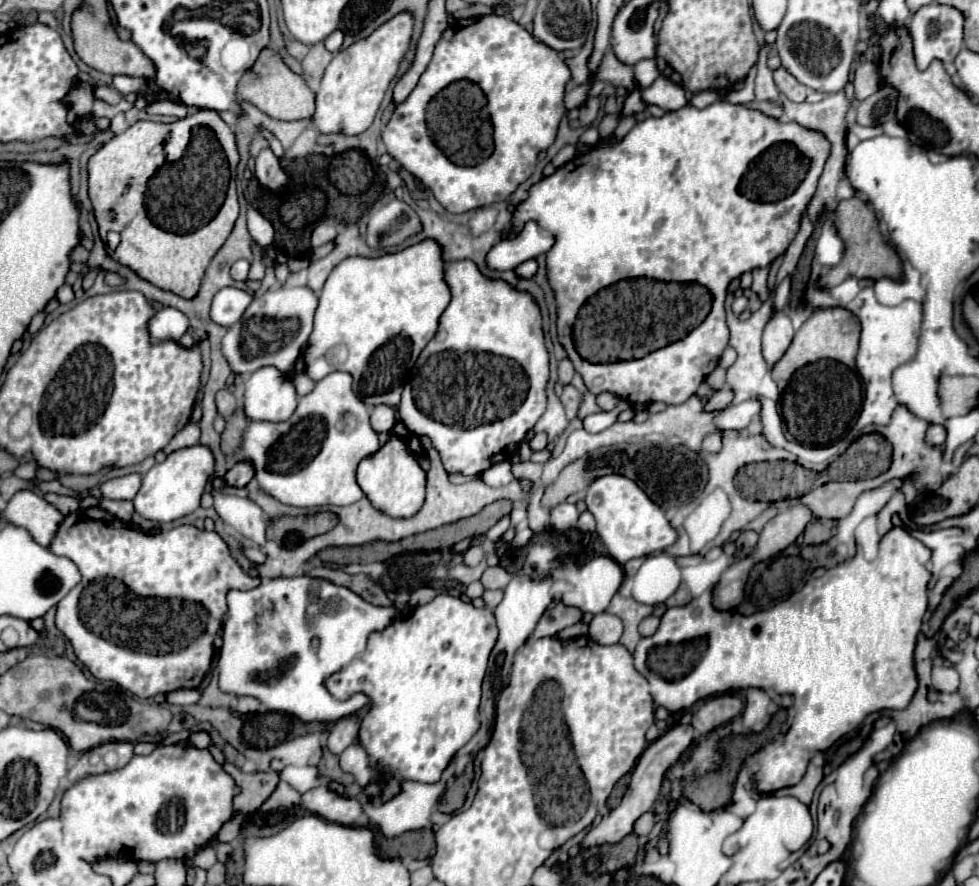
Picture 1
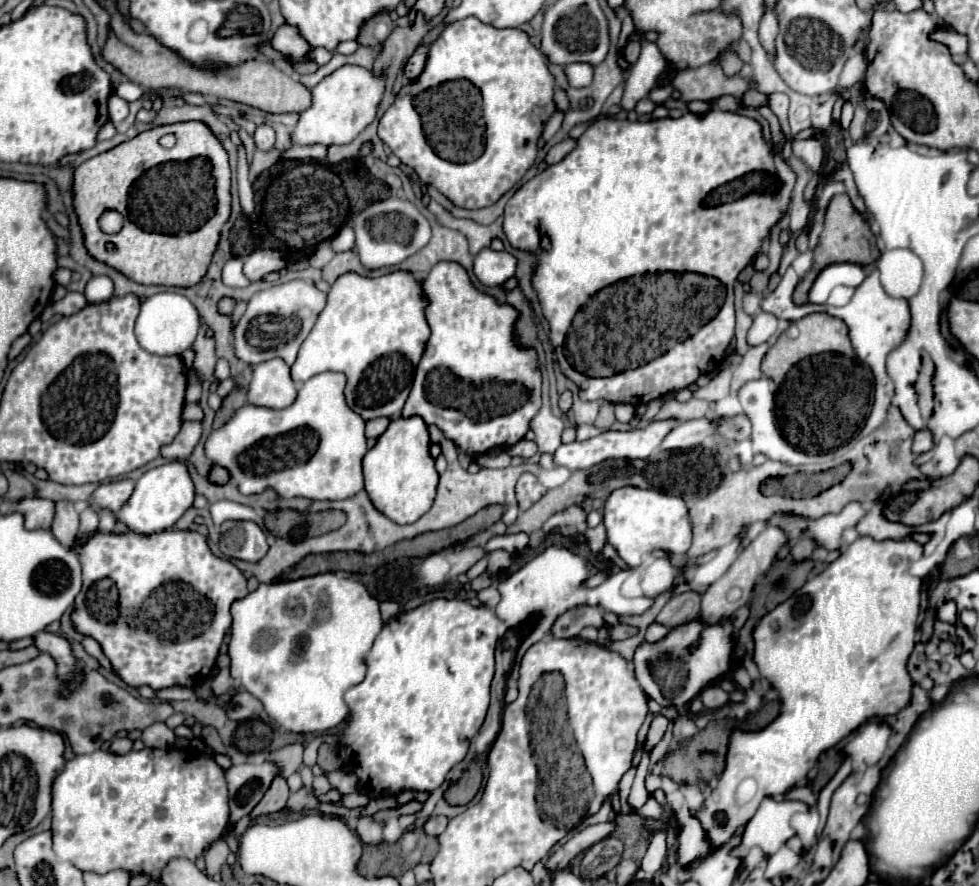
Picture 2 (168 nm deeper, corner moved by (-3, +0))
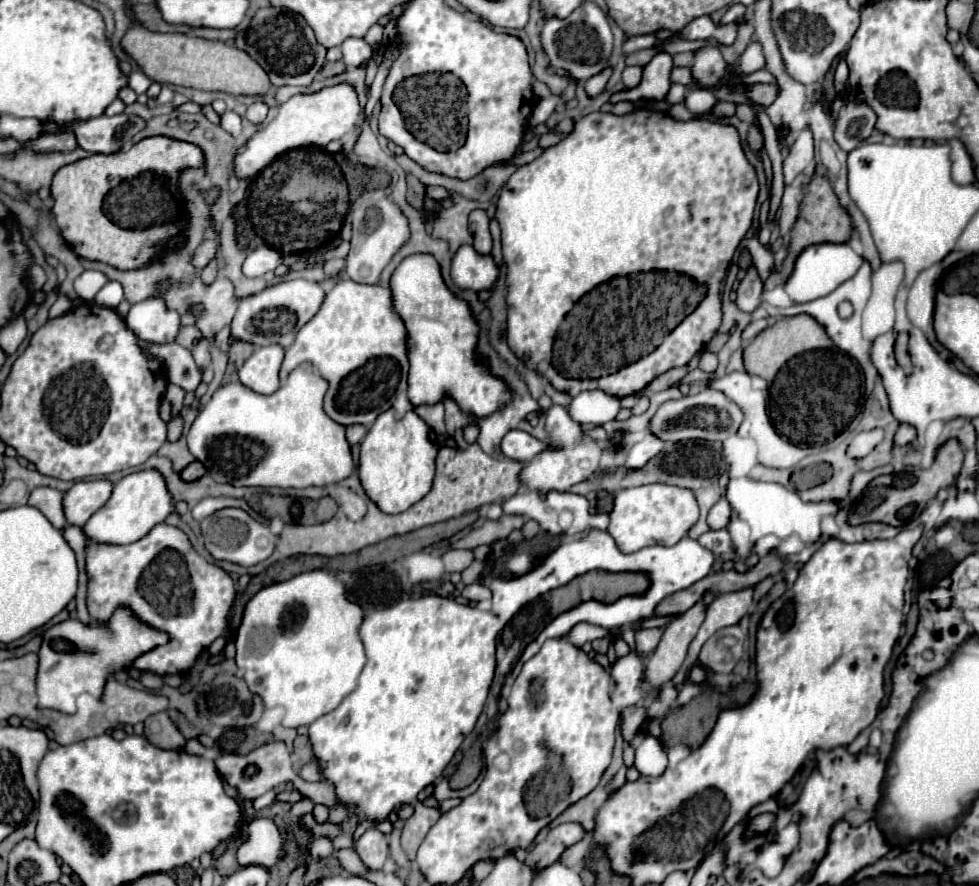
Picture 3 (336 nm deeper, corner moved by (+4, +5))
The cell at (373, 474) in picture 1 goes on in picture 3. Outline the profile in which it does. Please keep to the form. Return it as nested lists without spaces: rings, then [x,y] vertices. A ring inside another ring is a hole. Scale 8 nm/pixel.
[[[394,409],[380,413],[360,445],[358,475],[366,495],[384,513],[406,511],[430,491],[436,453],[438,447],[428,439],[428,425],[414,411],[408,411],[402,419],[394,419]]]

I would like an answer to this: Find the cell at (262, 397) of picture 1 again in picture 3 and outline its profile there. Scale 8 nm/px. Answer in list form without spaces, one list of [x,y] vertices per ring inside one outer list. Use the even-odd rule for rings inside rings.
[[[280,345],[258,347],[238,369],[240,381],[256,393],[270,395],[280,387],[278,369],[284,359],[284,349]]]

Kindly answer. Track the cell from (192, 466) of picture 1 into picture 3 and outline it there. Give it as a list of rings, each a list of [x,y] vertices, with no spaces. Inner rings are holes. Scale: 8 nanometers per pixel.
[[[138,471],[130,473],[124,479],[120,479],[114,489],[110,499],[106,501],[104,507],[100,507],[82,527],[86,539],[92,543],[108,543],[108,545],[124,545],[124,543],[134,543],[140,537],[144,537],[154,525],[162,523],[170,513],[174,511],[174,501],[170,497],[170,491],[166,487],[164,477],[154,471]]]

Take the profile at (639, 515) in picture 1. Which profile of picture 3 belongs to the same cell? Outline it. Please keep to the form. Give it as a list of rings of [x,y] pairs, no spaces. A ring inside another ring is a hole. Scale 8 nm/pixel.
[[[660,483],[638,485],[616,493],[608,533],[622,553],[634,553],[648,545],[676,545],[698,521],[698,515],[700,509],[690,489]]]

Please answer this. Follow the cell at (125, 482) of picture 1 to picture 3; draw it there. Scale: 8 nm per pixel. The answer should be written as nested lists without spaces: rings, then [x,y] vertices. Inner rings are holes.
[[[106,479],[78,481],[64,493],[62,507],[68,525],[82,527],[112,495],[112,483]]]

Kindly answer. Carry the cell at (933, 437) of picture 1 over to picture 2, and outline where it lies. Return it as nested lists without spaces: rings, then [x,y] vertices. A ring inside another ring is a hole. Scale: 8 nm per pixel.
[[[921,430],[915,434],[915,442],[913,442],[913,452],[915,454],[923,454],[929,452],[933,448],[933,434],[929,430]]]

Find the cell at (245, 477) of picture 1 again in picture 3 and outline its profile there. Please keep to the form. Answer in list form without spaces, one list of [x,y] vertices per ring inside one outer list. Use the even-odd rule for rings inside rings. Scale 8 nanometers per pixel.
[[[194,461],[194,463],[190,463],[186,469],[180,471],[180,477],[182,477],[184,481],[196,481],[196,479],[200,479],[204,473],[206,473],[204,465],[200,465],[200,461]]]

